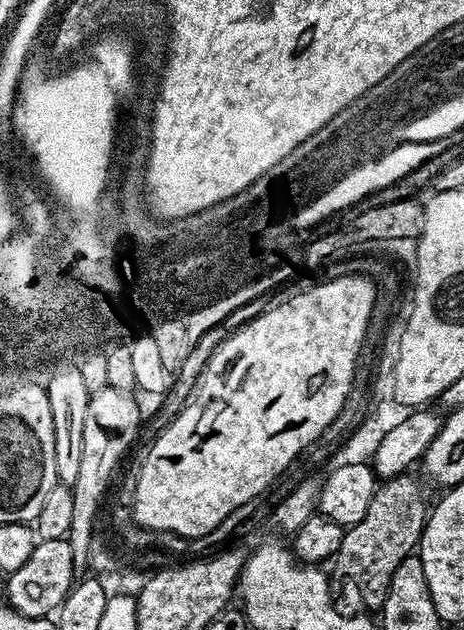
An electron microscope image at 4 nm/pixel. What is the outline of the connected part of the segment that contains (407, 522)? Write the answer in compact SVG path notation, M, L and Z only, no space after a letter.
M406 472L397 478L384 479L378 485L367 512L363 512L363 520L345 530L343 540L332 559L332 577L341 578L345 602L357 609L354 611L380 611L395 568L399 568L399 564L403 564L403 560L418 549L431 506L425 503L424 488L411 475Z

